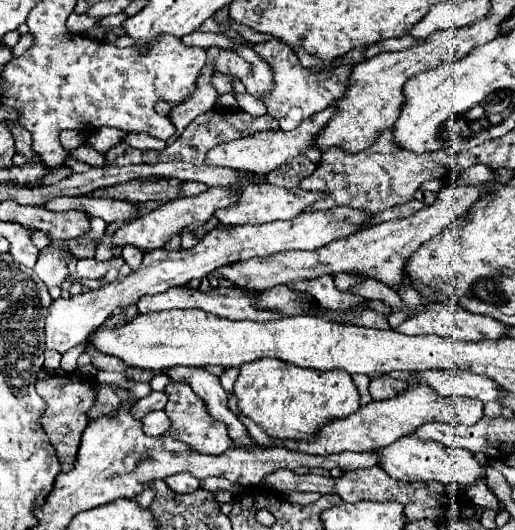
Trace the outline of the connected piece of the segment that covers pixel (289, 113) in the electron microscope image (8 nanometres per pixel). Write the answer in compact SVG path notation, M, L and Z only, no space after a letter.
M270 40L270 42L256 44L254 50L274 70L276 86L270 92L270 96L264 98L264 104L266 104L268 114L280 122L280 128L284 132L290 132L290 130L298 128L300 122L306 120L308 116L312 116L312 114L336 104L338 100L342 100L346 90L348 90L348 76L356 68L356 64L340 64L330 72L312 72L310 68L304 68L300 64L298 56L294 54L294 50L290 50L286 44L280 44L280 40Z

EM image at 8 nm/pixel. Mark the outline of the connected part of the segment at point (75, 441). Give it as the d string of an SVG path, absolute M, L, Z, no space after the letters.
M76 372L54 374L46 380L38 380L36 392L44 398L44 402L48 406L40 418L40 424L42 424L44 432L48 434L50 444L56 450L56 456L62 464L62 470L68 472L74 466L76 452L80 446L80 436L82 436L84 428L88 426L88 410L92 408L92 404L96 400L96 380L90 376L76 374Z

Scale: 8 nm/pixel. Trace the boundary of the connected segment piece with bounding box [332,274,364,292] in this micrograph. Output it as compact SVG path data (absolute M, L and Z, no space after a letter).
M334 274L332 278L334 278L336 286L338 286L342 292L348 292L348 288L350 288L352 284L356 284L358 280L362 280L364 276L352 276L352 274Z

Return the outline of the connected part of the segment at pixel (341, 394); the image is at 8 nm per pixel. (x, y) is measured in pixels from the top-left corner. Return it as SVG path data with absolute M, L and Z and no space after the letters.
M272 358L240 366L234 394L238 398L238 410L260 424L270 438L278 440L312 440L328 422L346 418L360 408L360 396L348 372L304 370Z

